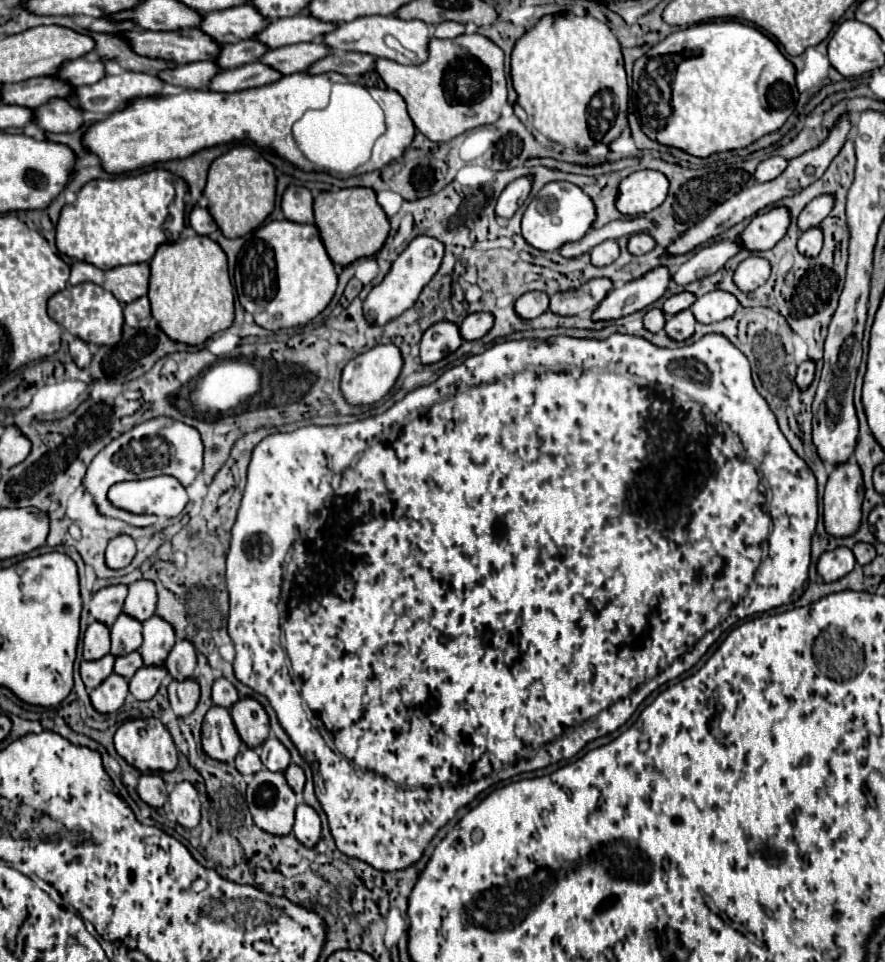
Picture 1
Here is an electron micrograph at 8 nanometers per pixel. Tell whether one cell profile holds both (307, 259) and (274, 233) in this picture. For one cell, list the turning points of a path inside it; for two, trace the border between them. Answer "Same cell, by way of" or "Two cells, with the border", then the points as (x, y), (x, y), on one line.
Same cell, by way of (291, 247)

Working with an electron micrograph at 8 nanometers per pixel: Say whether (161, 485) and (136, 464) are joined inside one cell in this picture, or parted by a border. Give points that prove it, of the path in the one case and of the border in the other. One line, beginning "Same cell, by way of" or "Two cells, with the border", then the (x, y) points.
Two cells, with the border (137, 514), (112, 507), (111, 502), (107, 498), (107, 492), (113, 484), (169, 475), (177, 478), (186, 487)

